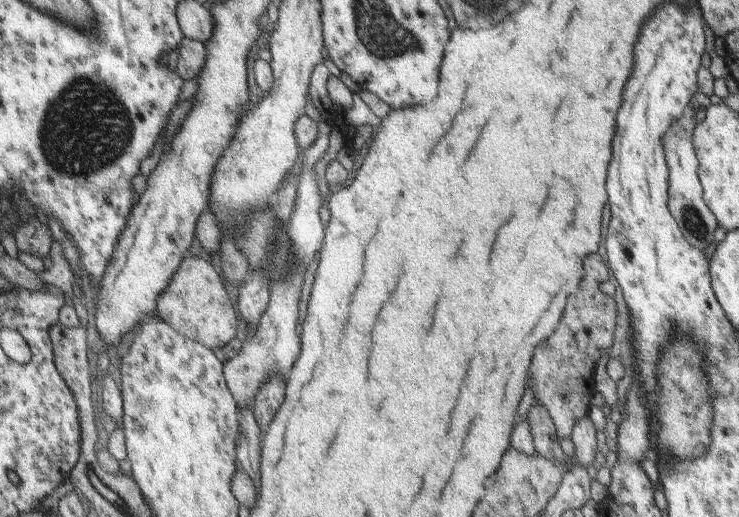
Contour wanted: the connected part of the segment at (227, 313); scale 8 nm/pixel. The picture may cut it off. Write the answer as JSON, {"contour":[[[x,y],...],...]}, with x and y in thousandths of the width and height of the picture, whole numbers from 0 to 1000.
{"contour":[[[254,493],[229,545],[229,557],[215,573],[212,600],[215,615],[248,650],[280,673],[300,673],[321,650],[321,600],[296,526],[283,505],[284,499]]]}

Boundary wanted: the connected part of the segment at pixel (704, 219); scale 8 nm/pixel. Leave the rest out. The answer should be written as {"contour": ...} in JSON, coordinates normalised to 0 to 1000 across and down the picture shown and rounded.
{"contour":[[[931,203],[924,222],[908,240],[896,269],[899,306],[904,323],[901,398],[924,462],[932,476],[946,485],[953,485],[965,466],[965,451],[970,441],[965,414],[950,387],[950,366],[942,340],[945,315],[934,271],[936,250],[951,234],[953,217],[951,209]]]}

